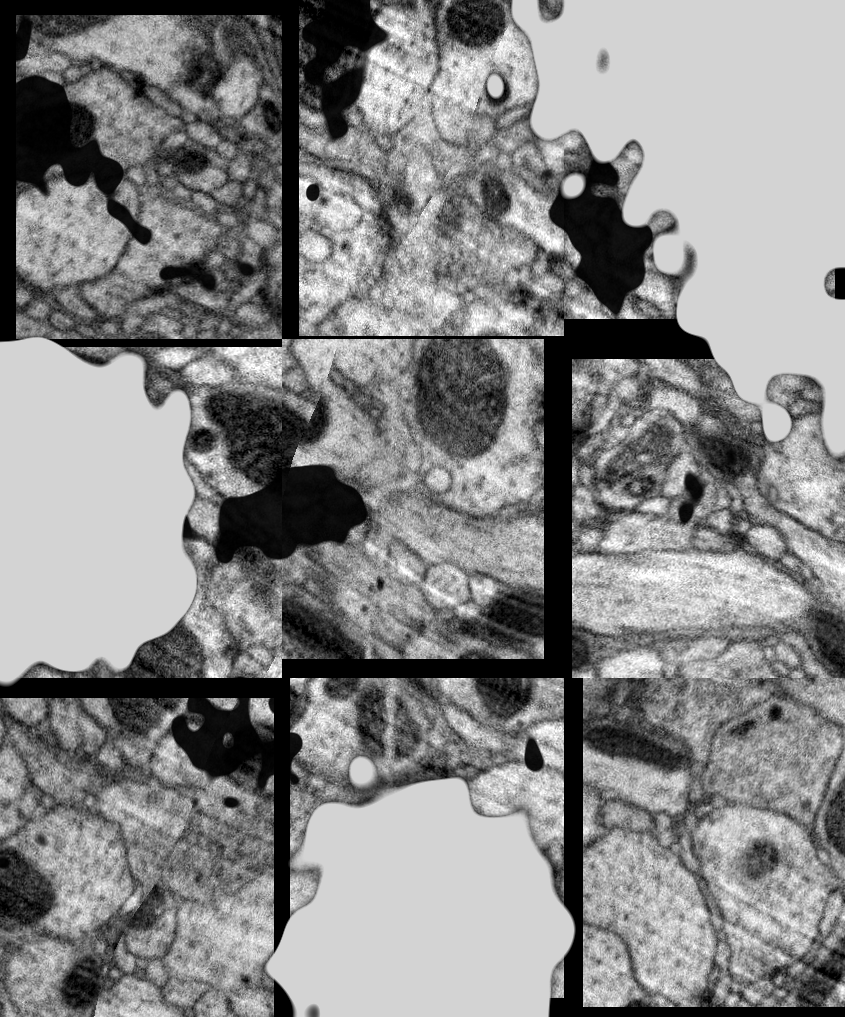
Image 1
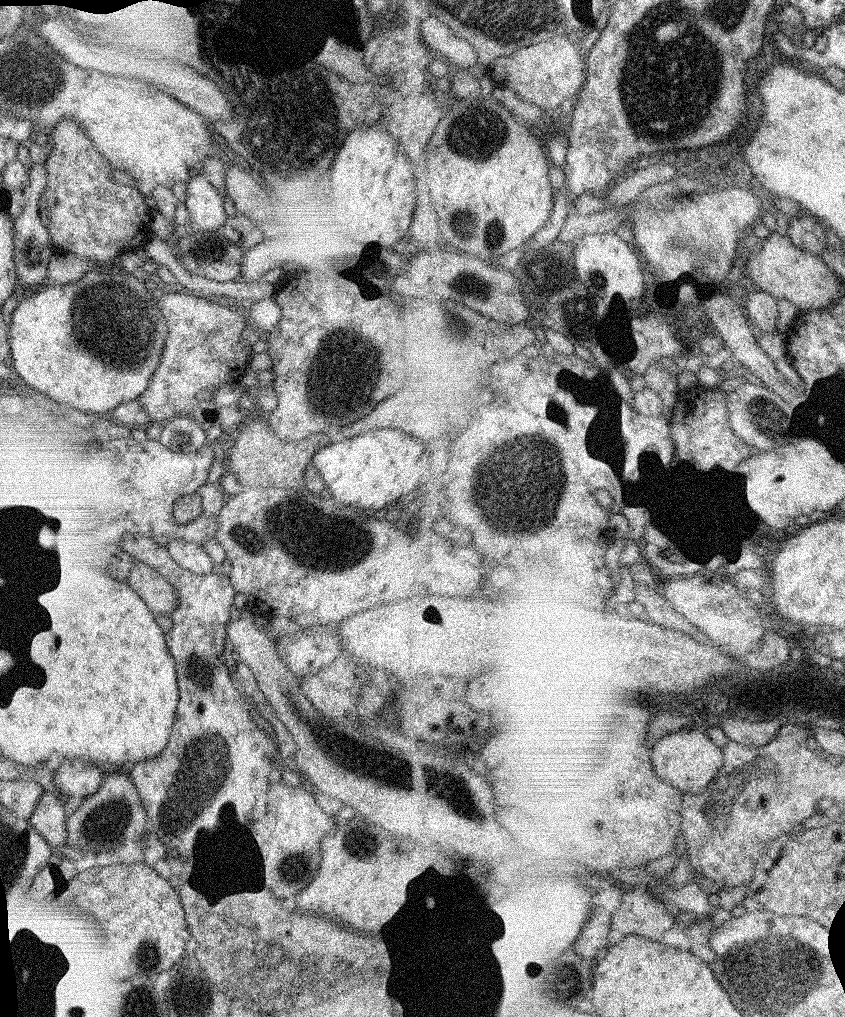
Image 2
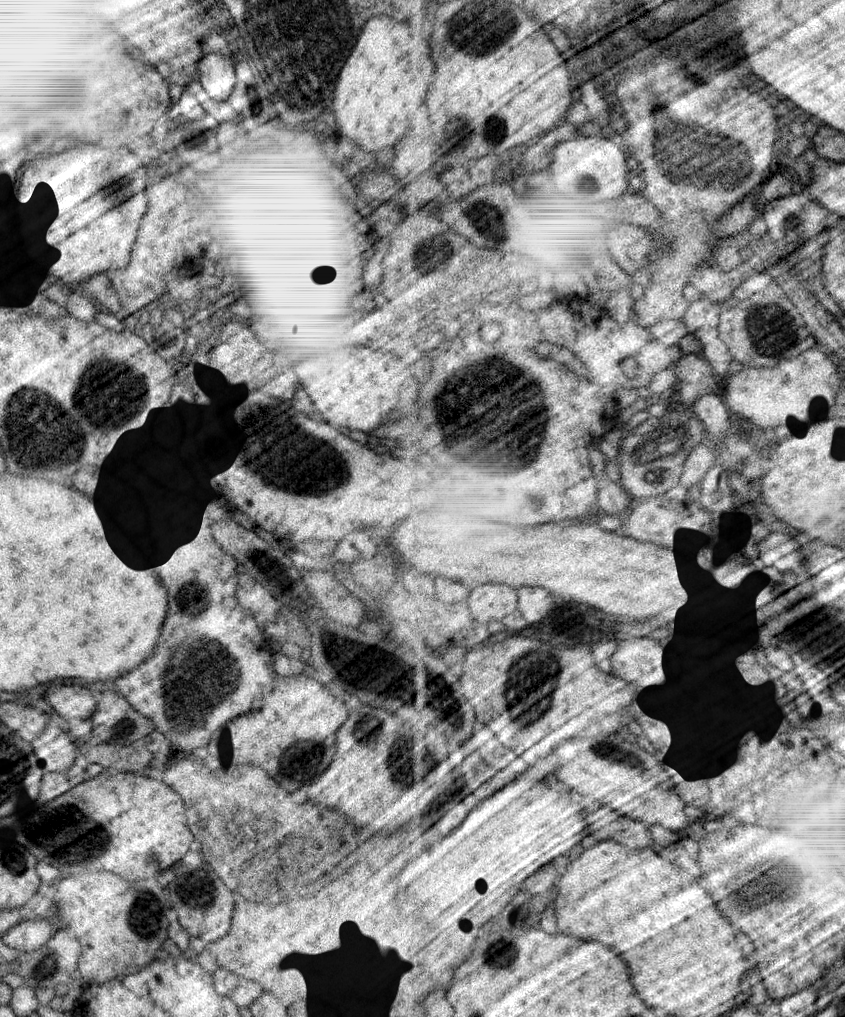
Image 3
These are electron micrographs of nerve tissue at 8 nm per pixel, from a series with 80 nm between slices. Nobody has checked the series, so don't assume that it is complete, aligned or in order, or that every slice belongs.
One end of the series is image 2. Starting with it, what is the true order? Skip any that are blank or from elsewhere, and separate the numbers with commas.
2, 3, 1

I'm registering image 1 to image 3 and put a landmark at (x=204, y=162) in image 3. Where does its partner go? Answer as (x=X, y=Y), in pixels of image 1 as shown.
(x=215, y=182)

